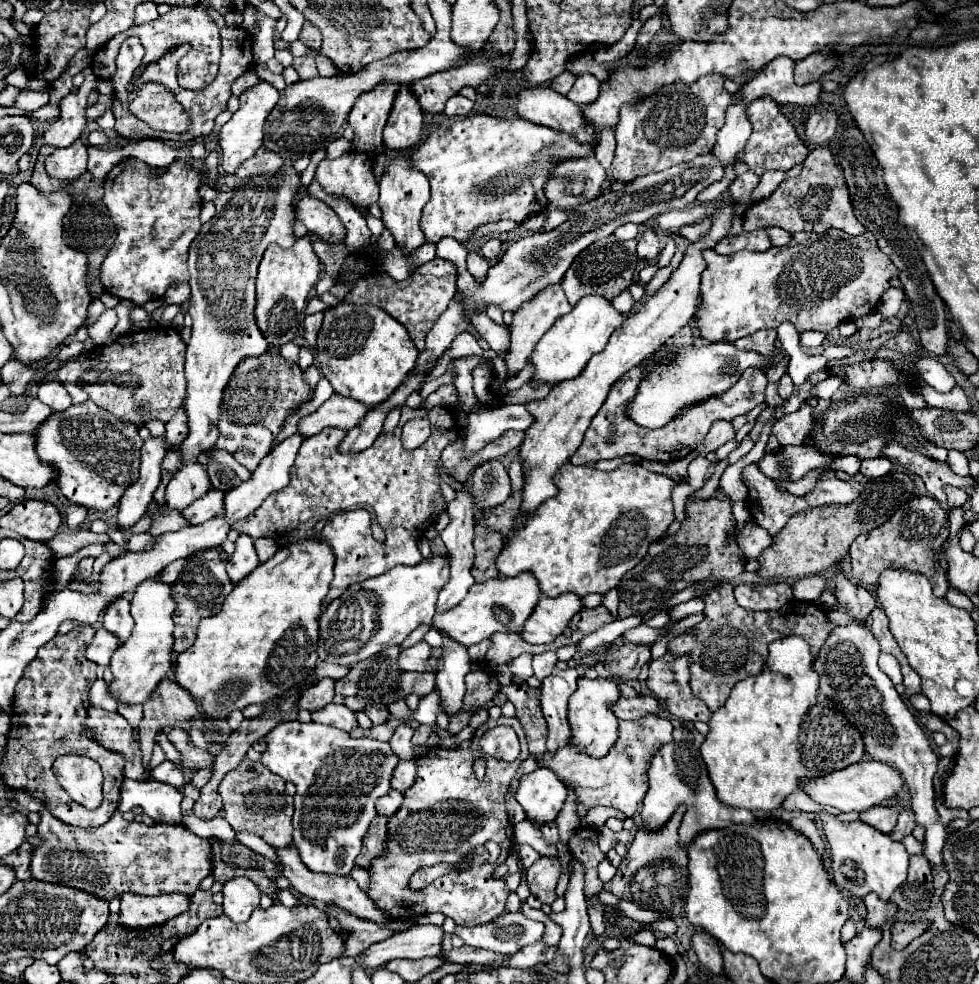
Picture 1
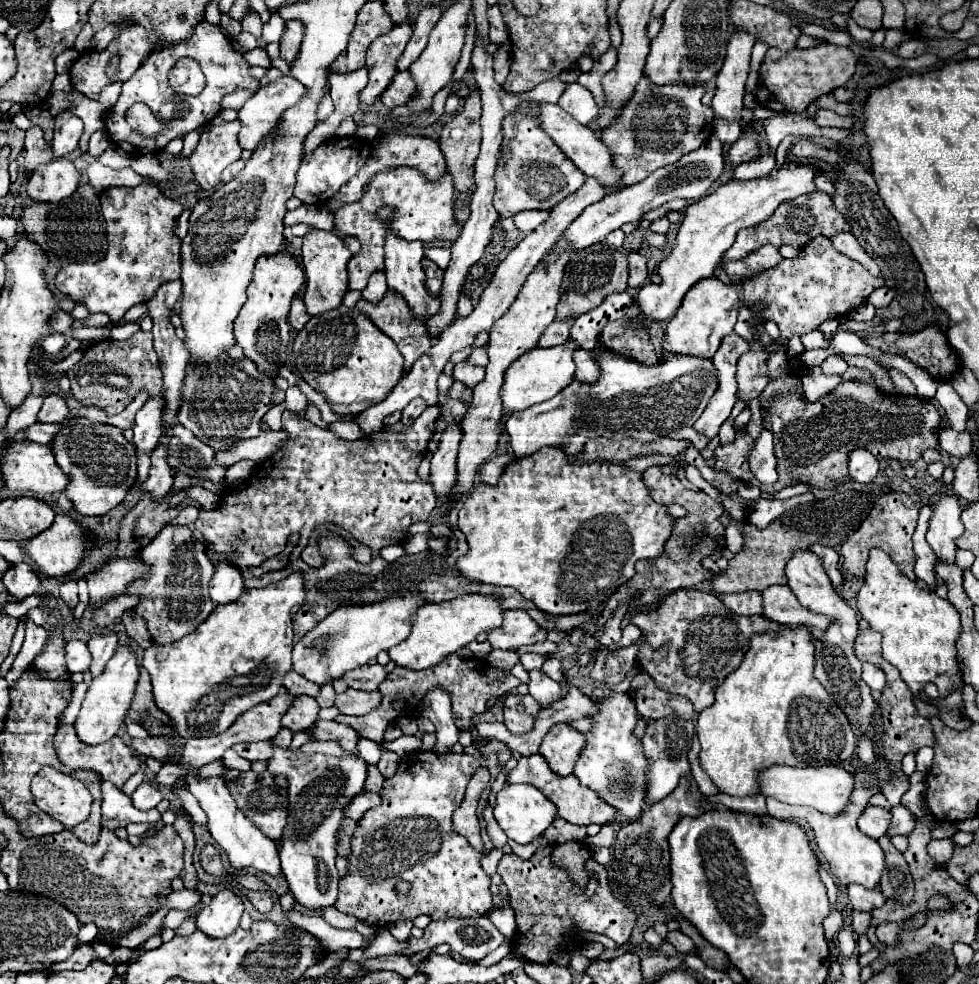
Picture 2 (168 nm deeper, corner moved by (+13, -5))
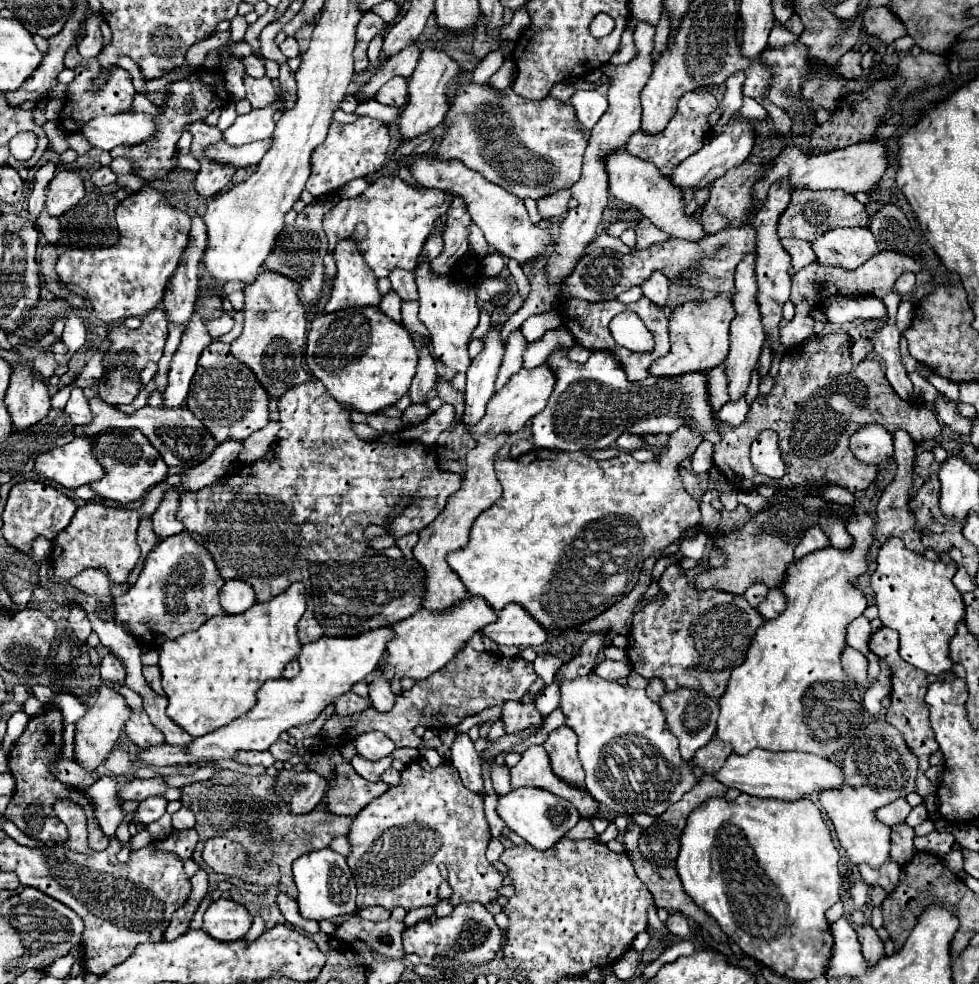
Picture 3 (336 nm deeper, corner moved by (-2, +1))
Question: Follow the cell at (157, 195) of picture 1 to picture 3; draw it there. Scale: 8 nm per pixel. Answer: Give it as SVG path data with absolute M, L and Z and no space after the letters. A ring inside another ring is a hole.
M153 187L127 195L117 205L115 219L119 227L117 245L99 251L67 249L55 267L63 283L79 285L85 291L95 317L103 323L145 317L161 303L165 285L187 249L191 227L191 217L185 211L175 209L167 197Z

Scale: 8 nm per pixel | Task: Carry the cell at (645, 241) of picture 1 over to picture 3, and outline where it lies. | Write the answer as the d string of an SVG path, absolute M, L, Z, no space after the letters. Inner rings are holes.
M655 271L643 285L643 295L649 297L655 305L663 307L665 301L667 301L667 293L669 293L669 279L661 273L661 271Z

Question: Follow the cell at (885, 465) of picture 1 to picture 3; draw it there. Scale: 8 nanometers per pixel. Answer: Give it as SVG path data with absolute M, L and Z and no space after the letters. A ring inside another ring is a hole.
M869 425L851 437L853 455L869 465L883 465L893 457L893 437L879 425Z

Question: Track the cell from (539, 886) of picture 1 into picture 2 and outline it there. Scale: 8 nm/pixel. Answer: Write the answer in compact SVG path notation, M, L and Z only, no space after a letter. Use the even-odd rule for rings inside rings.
M542 845L530 859L520 859L514 853L508 853L500 859L496 873L508 887L510 907L516 915L516 935L512 955L530 963L550 965L552 957L562 951L574 951L584 945L582 931L600 933L614 939L618 945L624 945L630 939L630 933L636 923L636 913L626 907L620 899L614 897L604 865L596 863L592 857L584 863L588 877L598 881L598 887L592 897L586 897L586 887L580 887L570 881L568 871L556 867L550 859L552 845Z

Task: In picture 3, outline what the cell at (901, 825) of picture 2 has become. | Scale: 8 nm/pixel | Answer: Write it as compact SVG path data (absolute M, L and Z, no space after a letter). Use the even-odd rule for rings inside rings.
M921 803L921 805L917 805L917 807L911 809L911 813L909 813L909 817L907 817L907 823L909 823L911 827L917 827L917 825L921 825L927 817L929 817L929 815L927 815L927 809L925 809L925 805Z

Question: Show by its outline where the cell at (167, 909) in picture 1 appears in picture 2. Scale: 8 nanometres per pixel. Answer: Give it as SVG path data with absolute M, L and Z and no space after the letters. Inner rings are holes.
M188 889L172 891L172 893L166 895L166 897L162 897L162 895L158 897L158 907L188 911L188 909L192 909L192 907L200 901L200 897L202 897L202 893L196 891L196 889L192 889L192 891L188 891Z

